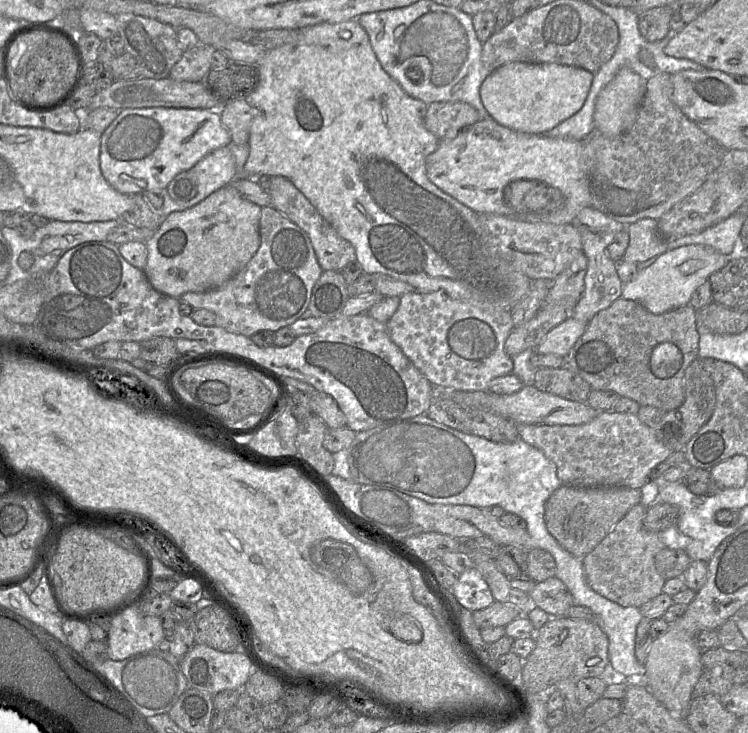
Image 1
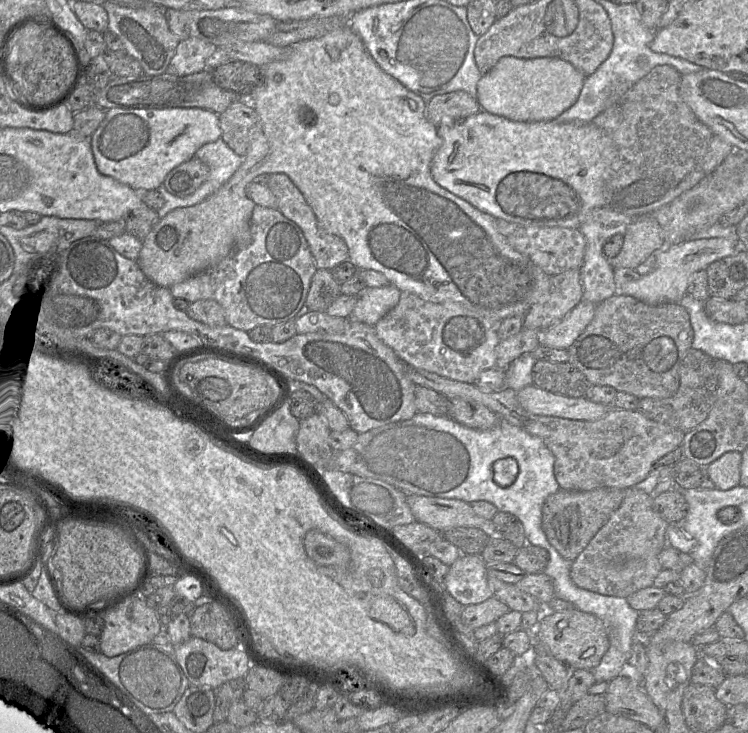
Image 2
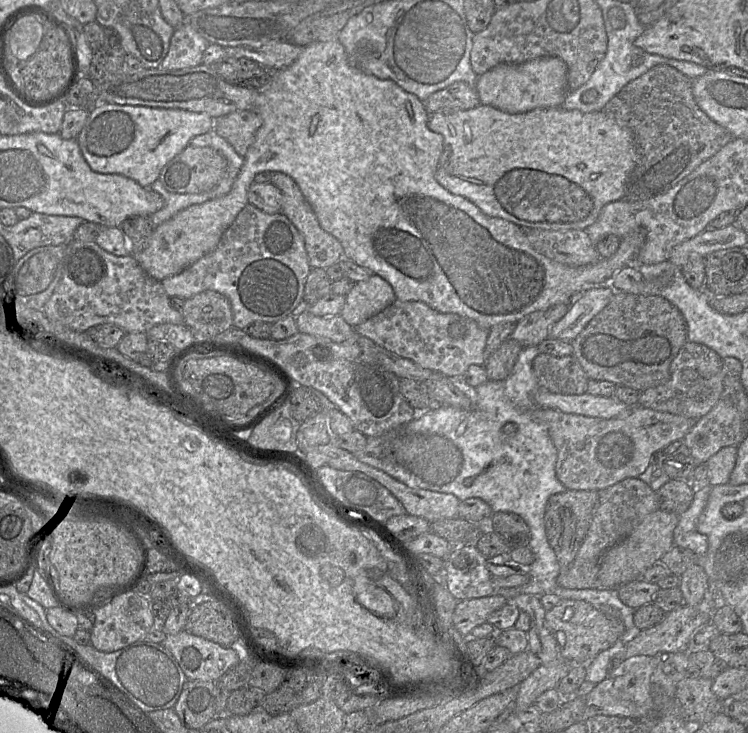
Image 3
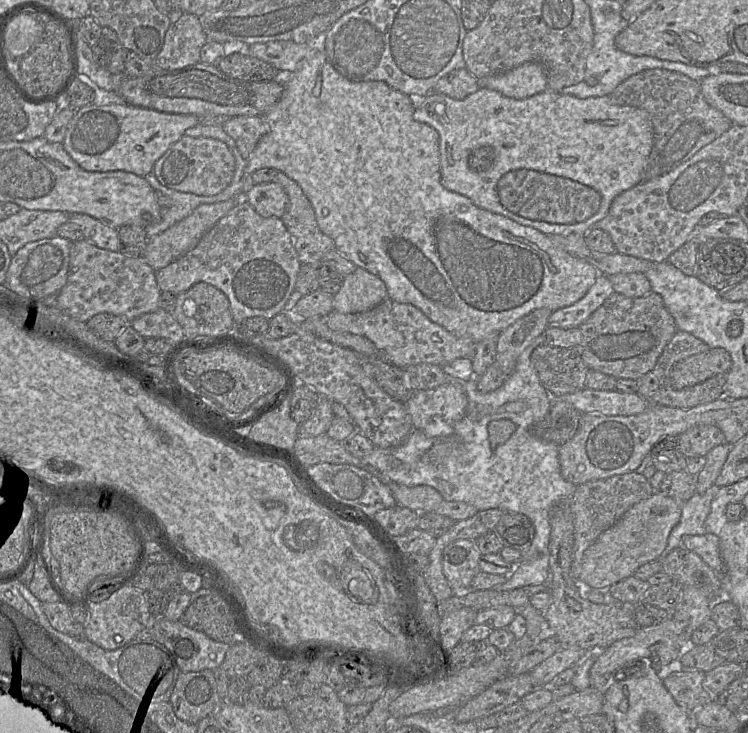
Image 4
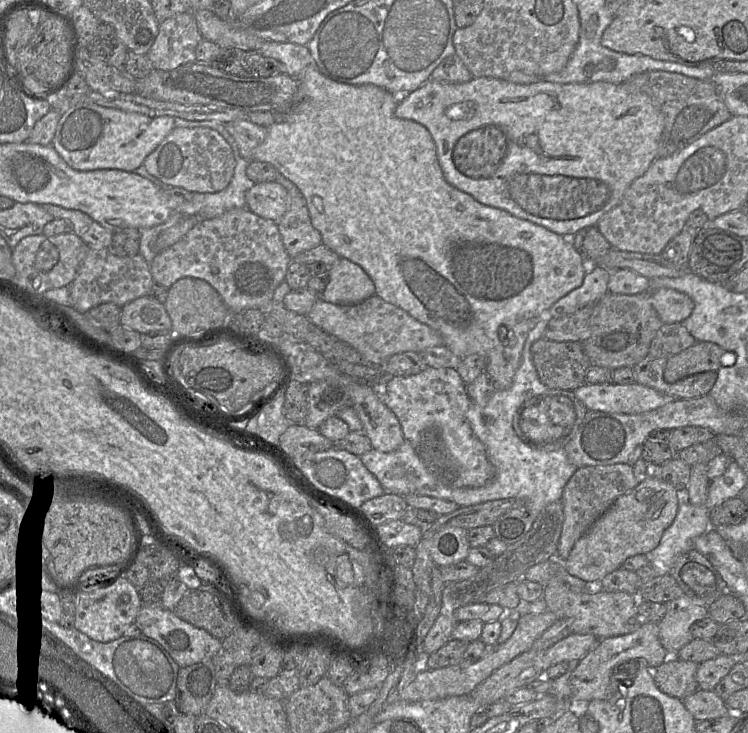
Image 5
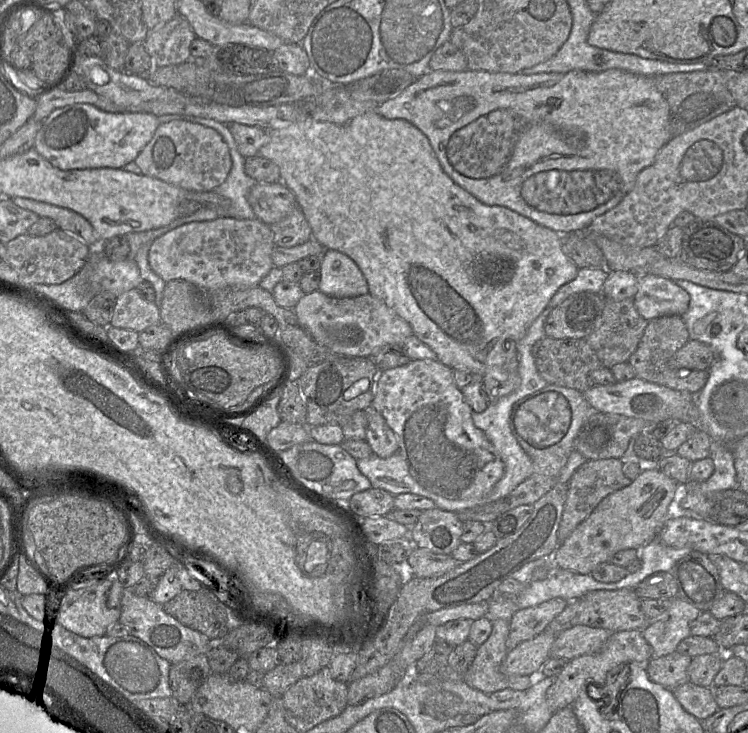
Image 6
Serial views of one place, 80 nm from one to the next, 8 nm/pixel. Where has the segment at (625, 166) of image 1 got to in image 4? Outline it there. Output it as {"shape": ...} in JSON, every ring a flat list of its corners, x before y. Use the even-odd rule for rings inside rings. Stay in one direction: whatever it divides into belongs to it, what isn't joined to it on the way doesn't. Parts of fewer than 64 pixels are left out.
{"shape":[[663,68,645,70,629,77,609,97,617,105,643,109,650,117,654,142,642,182,672,171,732,126,729,118,706,102,700,81]]}

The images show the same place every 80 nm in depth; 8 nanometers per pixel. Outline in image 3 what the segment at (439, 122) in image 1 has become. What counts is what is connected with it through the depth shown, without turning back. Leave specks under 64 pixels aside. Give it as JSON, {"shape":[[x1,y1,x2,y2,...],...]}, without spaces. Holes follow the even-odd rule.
{"shape":[[456,82,423,101,429,115,441,109,468,110,480,104,475,85]]}

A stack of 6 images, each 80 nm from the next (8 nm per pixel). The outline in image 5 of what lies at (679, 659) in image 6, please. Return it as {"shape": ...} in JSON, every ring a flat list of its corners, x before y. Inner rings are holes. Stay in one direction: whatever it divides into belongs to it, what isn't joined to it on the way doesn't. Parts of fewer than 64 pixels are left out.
{"shape":[[669,657,653,669,653,676,659,689,672,697,683,700,699,689,696,673,699,664]]}

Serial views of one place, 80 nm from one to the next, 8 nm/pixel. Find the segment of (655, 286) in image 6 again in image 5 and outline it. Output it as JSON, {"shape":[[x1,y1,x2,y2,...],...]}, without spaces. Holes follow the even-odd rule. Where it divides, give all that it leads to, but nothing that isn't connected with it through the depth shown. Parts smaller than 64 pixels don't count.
{"shape":[[670,288,651,289,651,303,662,323,682,323,694,308,692,299,679,291]]}

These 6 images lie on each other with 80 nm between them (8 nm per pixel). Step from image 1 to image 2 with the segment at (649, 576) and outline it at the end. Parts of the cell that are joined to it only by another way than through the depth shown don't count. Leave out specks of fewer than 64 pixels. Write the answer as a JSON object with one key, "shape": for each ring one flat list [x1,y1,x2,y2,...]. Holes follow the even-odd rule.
{"shape":[[631,487,625,490,620,506,572,562,570,577,579,588,605,596,627,598,634,592,653,586,662,567,658,556,667,546,669,524,653,509,653,498]]}

